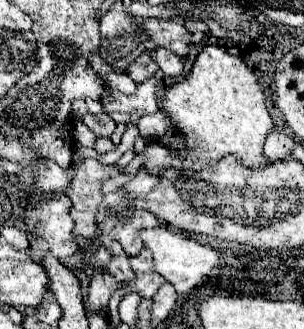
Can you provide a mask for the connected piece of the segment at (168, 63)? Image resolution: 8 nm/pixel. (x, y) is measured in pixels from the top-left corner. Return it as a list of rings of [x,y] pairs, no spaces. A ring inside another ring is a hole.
[[[157,47],[153,51],[153,59],[157,61],[159,69],[167,75],[167,77],[181,77],[183,75],[183,59],[177,57],[175,53],[171,53],[169,49],[163,49],[163,47]]]

